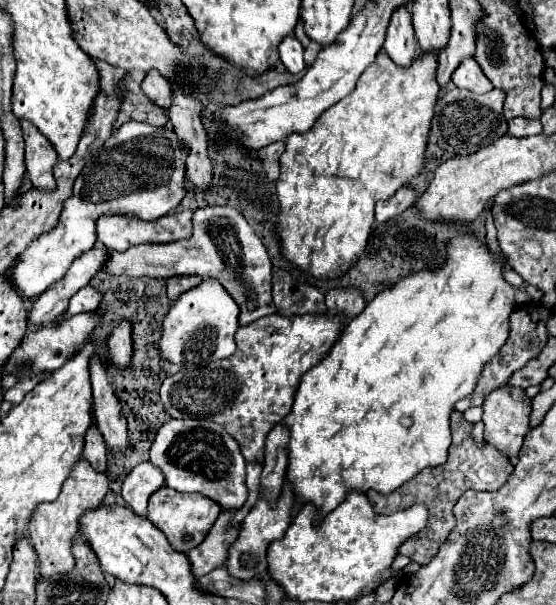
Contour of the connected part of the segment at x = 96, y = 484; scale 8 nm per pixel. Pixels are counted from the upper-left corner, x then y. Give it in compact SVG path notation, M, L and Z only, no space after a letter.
M79 459L69 479L63 483L59 499L51 503L41 503L41 507L37 507L37 513L33 513L33 519L29 523L29 537L39 555L39 575L43 579L51 579L55 575L65 575L73 571L75 557L71 553L71 545L75 535L79 533L79 519L87 511L101 507L107 489L107 477L103 473L97 473L85 459Z

